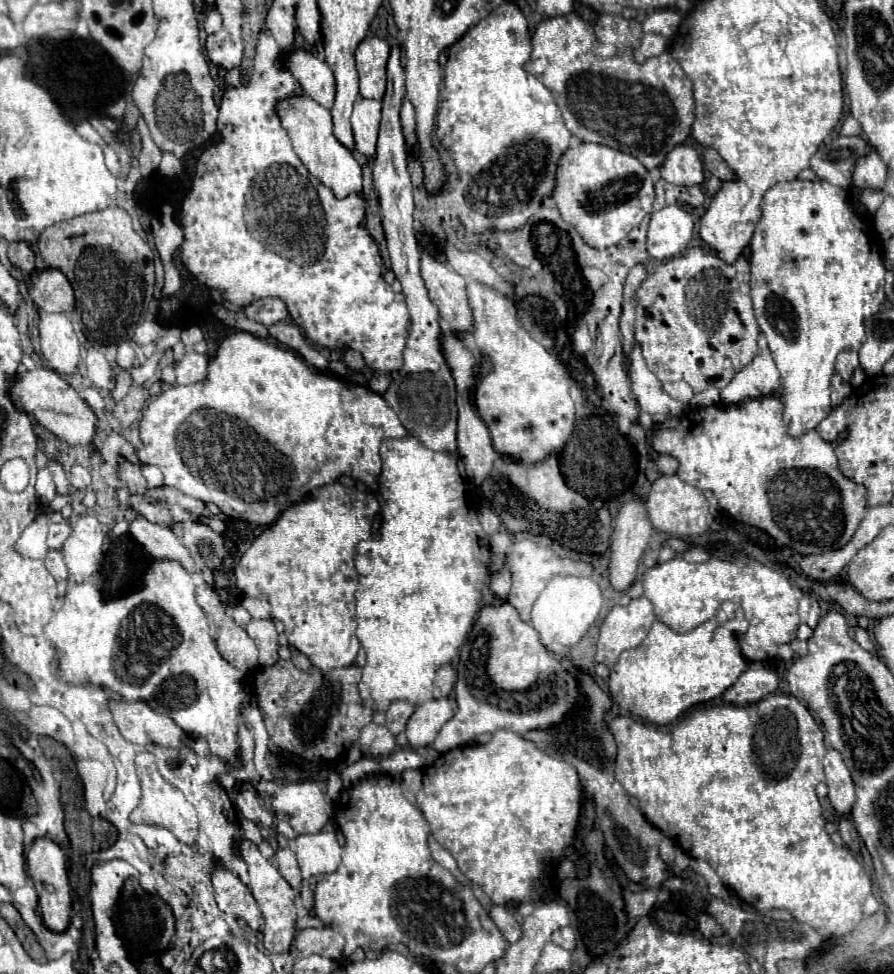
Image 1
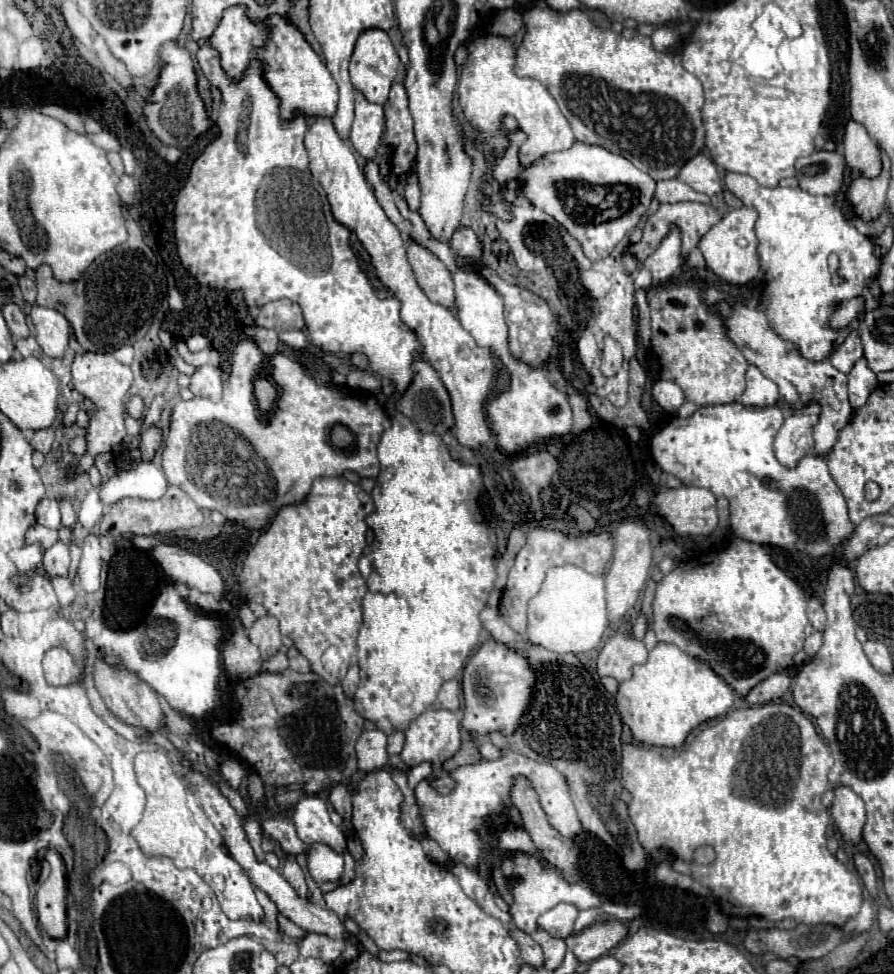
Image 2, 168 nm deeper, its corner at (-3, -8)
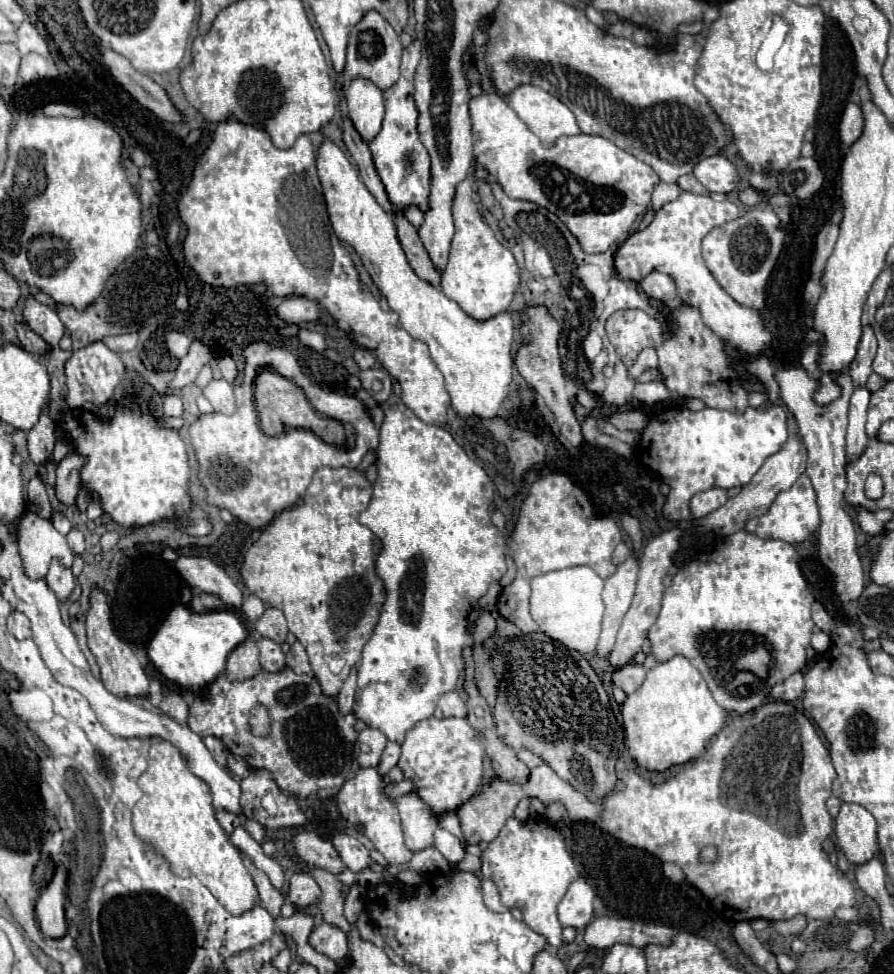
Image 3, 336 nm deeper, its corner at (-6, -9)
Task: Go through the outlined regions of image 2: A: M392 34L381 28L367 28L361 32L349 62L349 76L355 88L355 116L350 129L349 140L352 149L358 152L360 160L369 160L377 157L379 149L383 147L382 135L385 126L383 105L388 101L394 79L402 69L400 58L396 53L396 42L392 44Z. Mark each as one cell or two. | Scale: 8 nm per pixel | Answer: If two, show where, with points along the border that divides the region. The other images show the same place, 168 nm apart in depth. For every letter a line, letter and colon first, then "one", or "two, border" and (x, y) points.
A: two, border (355, 90), (357, 89), (368, 100), (382, 105)

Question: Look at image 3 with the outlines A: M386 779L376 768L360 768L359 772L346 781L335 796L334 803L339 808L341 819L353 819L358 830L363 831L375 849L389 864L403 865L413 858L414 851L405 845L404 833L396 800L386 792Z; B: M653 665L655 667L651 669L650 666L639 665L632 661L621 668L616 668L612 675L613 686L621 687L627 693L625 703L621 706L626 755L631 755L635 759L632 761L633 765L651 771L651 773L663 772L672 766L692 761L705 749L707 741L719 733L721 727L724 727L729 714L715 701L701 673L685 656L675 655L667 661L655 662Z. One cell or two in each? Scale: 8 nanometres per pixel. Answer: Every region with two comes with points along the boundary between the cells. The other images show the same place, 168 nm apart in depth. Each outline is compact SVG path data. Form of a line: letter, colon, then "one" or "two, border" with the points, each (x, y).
A: one
B: two, border (647, 667), (641, 683), (634, 691), (627, 695)

